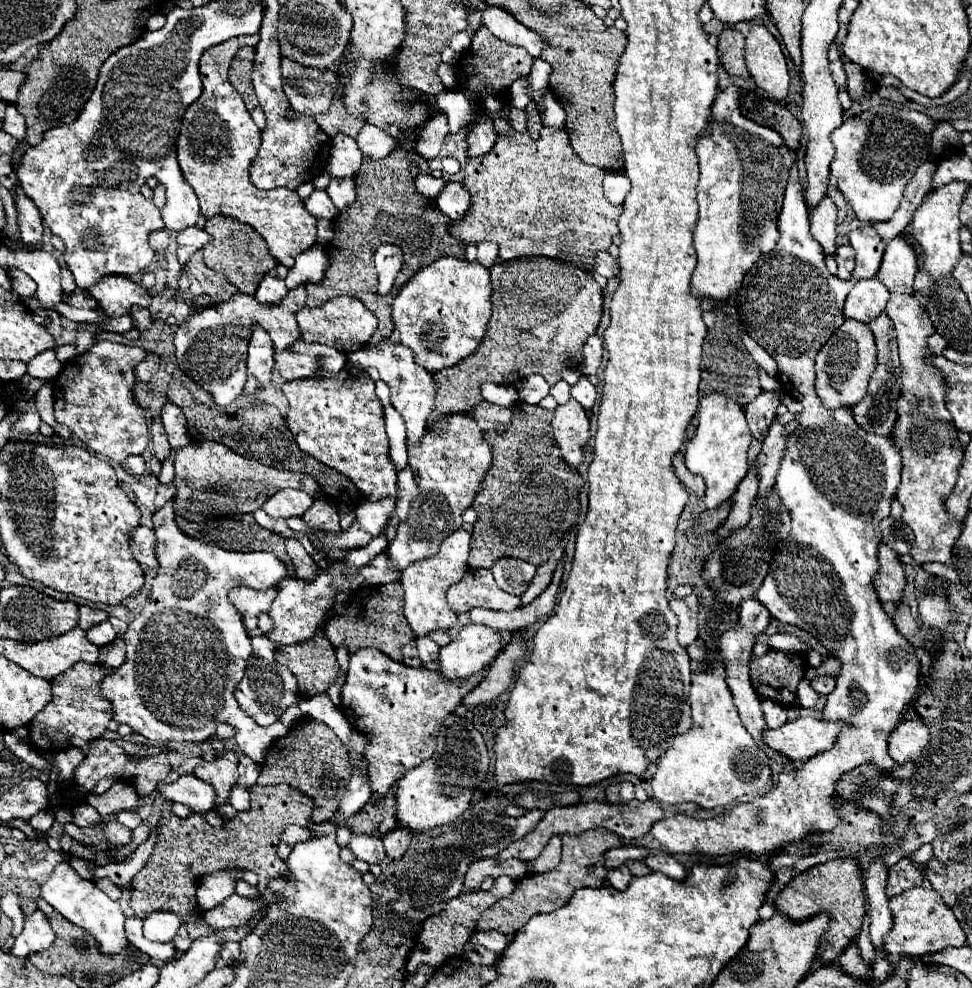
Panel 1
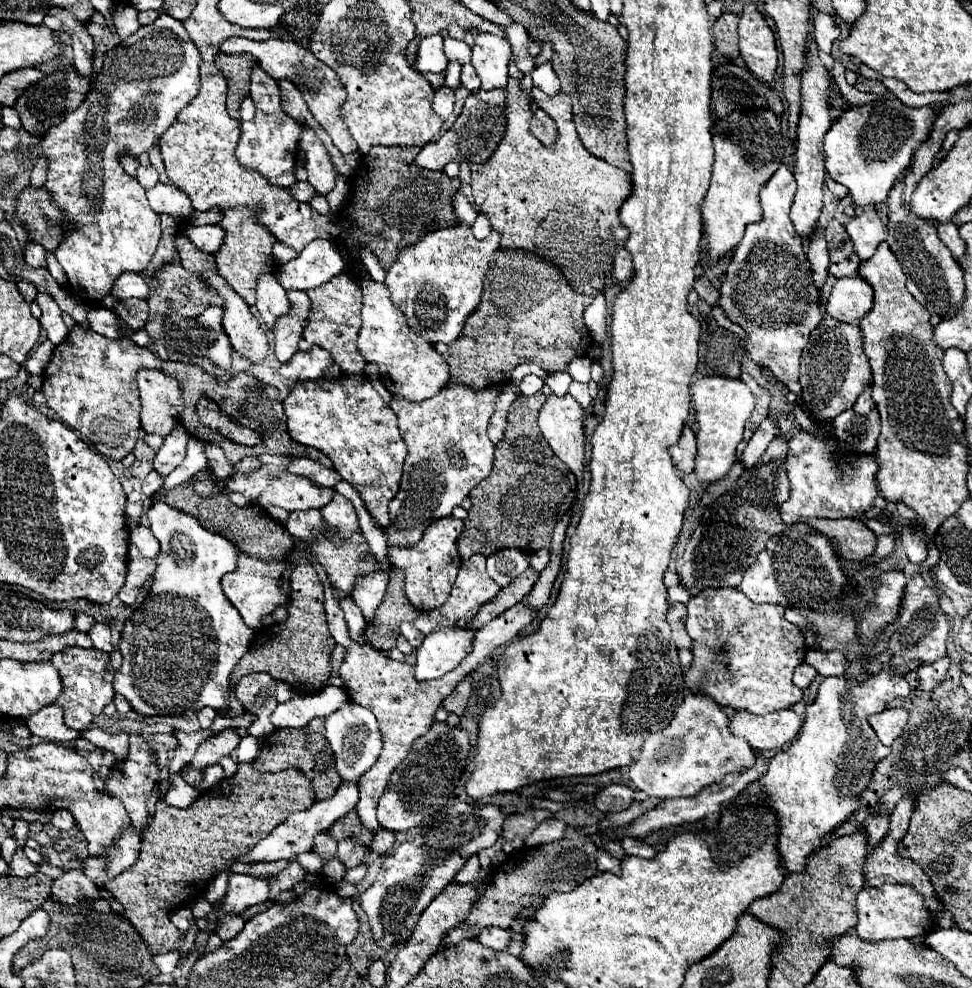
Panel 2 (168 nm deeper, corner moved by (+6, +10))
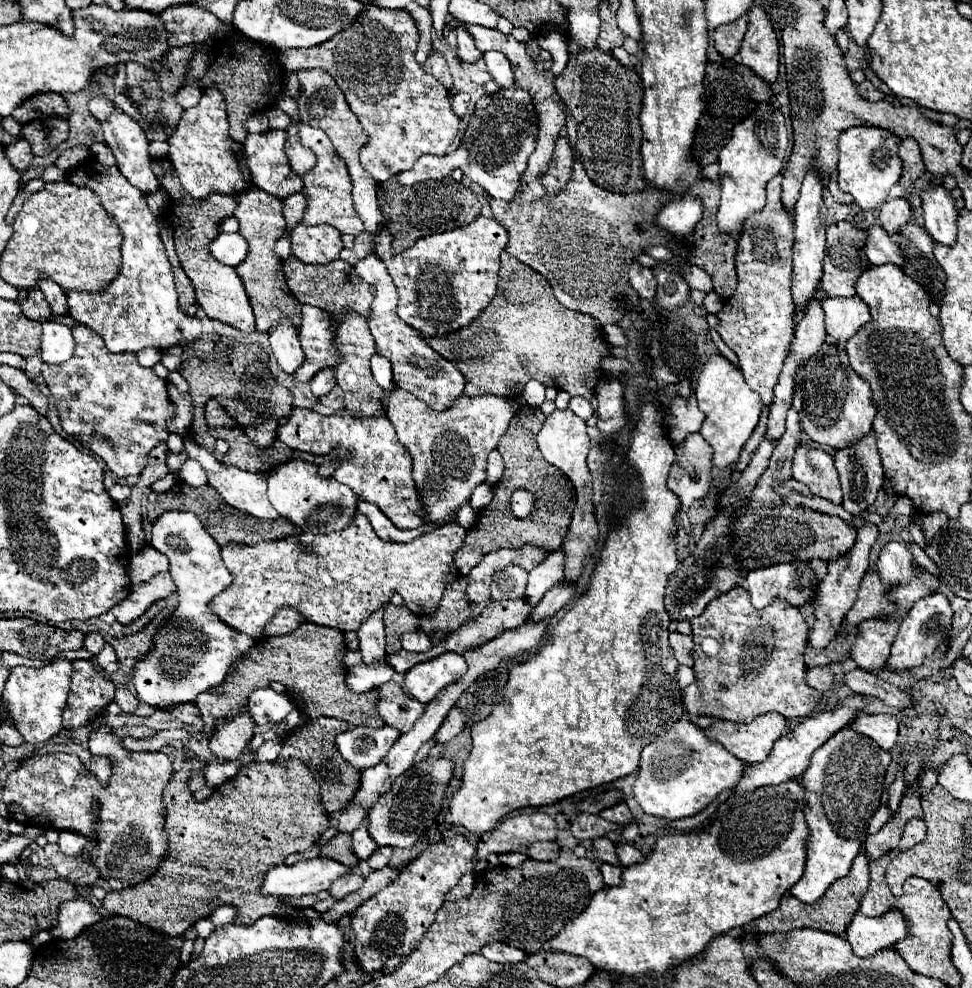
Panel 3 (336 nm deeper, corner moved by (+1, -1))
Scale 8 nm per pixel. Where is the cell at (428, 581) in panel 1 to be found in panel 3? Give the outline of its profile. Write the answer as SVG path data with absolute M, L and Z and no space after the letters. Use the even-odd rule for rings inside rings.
M357 512L353 524L341 532L303 532L255 546L229 544L221 552L227 570L233 574L233 582L211 600L211 608L225 624L255 640L265 636L267 622L281 608L293 608L305 620L339 628L341 632L359 630L361 622L385 606L393 592L399 592L405 606L417 616L429 616L437 610L445 592L443 588L461 576L453 554L465 536L465 528L449 522L407 544L383 542L375 536L369 520Z

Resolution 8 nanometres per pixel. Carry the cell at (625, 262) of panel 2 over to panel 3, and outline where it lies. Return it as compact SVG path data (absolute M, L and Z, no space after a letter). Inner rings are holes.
M633 262L631 270L629 270L629 284L633 286L633 290L641 298L653 300L653 296L655 296L655 278L653 278L649 268L641 266L639 262Z

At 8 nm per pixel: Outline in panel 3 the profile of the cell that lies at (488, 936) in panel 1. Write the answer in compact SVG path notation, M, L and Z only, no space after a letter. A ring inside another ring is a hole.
M489 942L485 944L485 948L481 948L481 954L491 960L491 962L499 962L499 964L509 964L509 962L521 962L525 958L525 952L521 952L519 948L513 948L505 942Z

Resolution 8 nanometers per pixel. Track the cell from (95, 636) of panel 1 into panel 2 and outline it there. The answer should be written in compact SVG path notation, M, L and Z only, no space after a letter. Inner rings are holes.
M94 623L94 627L90 629L90 639L94 643L96 649L100 651L106 651L106 653L112 653L114 651L114 645L112 645L112 633L110 633L110 627L106 623Z

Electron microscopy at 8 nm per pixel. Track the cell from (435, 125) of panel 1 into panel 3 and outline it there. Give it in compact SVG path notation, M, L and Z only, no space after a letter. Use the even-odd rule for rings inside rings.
M463 92L455 94L455 96L453 96L453 104L451 104L453 112L455 112L457 116L463 116L463 114L467 112L467 102L469 102L469 96L467 96L467 94L463 94Z

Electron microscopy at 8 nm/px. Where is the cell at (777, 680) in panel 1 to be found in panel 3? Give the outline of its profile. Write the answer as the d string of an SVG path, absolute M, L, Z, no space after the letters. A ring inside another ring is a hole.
M733 588L717 596L701 616L691 620L693 626L693 660L695 660L695 682L683 690L683 704L691 716L713 716L733 722L751 722L753 718L777 712L785 718L807 718L813 714L821 692L813 690L805 682L807 666L803 662L805 642L809 638L809 628L799 612L799 608L789 606L785 600L775 600L763 610L755 610L745 588Z

